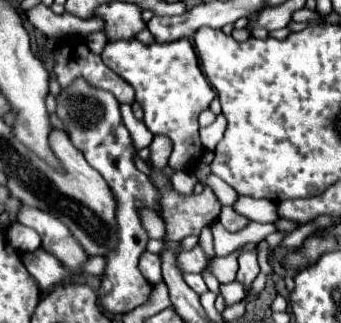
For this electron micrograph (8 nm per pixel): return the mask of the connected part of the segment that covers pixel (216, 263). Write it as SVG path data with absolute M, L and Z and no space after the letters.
M246 245L242 250L235 251L227 257L215 257L211 261L209 270L220 284L227 284L233 282L236 278L236 272L238 271L238 257L243 251L249 251L254 249L256 245Z

